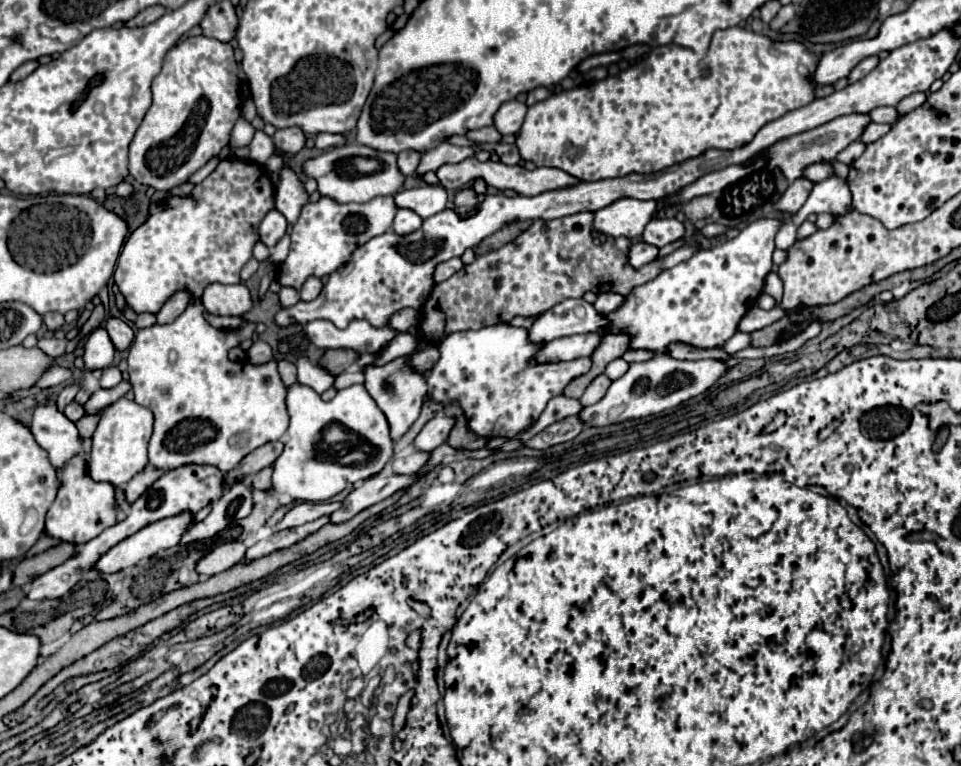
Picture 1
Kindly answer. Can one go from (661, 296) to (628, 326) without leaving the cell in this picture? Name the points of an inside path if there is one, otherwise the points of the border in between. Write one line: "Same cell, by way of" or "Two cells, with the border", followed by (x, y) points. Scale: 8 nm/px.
Same cell, by way of (643, 308)

